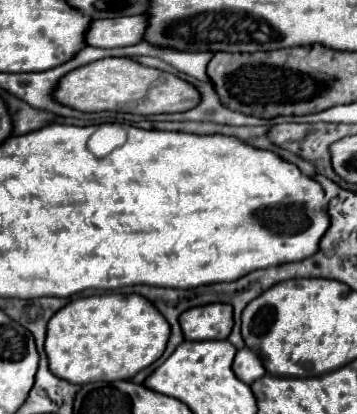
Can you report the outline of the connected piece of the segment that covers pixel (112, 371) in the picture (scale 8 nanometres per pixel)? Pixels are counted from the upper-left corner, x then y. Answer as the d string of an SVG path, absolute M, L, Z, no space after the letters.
M92 295L70 301L48 325L46 355L50 371L70 383L132 379L138 371L158 361L166 349L170 325L142 295Z

